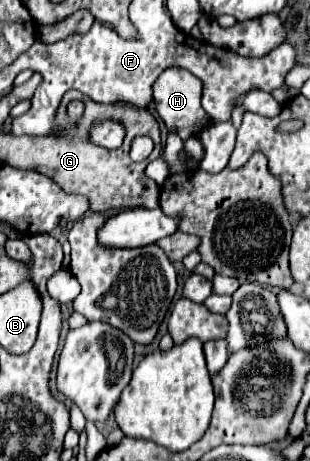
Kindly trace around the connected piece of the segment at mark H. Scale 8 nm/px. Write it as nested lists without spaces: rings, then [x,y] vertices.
[[[167,68],[153,84],[153,100],[155,100],[155,110],[159,118],[165,122],[167,130],[179,134],[181,140],[197,136],[211,122],[209,114],[205,114],[201,106],[201,80],[193,76],[189,70]]]

